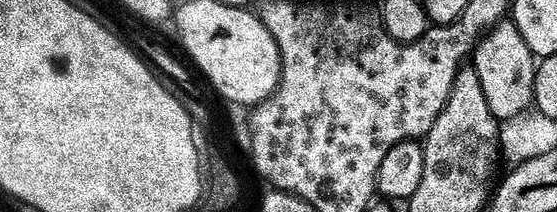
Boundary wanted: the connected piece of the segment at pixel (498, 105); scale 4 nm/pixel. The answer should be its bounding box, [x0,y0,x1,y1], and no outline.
[472,22,538,122]

